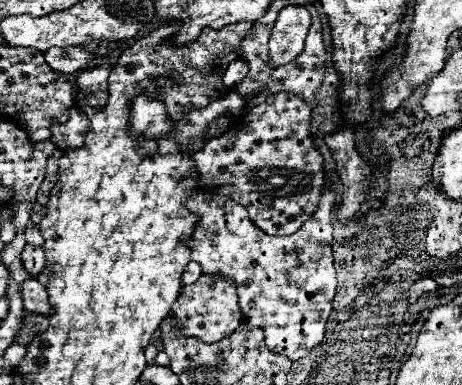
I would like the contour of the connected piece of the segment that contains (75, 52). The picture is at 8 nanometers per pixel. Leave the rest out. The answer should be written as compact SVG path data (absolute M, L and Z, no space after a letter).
M70 47L70 49L48 49L44 53L46 63L54 69L60 71L64 75L74 75L82 69L86 69L86 65L92 65L92 61L96 59L94 53L86 51L84 47Z

